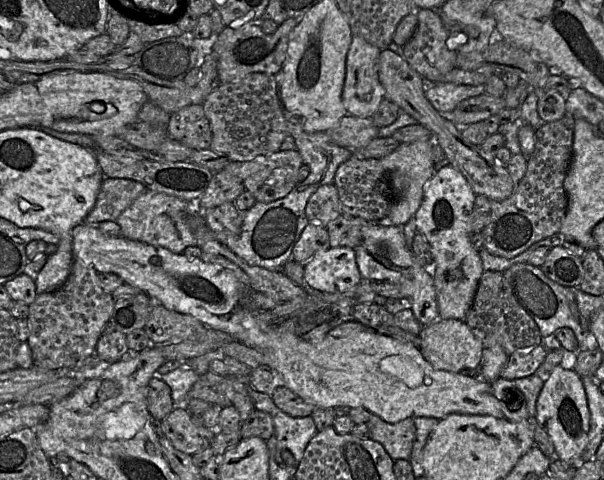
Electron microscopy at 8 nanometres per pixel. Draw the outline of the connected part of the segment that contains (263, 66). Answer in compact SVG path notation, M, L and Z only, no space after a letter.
M287 18L272 34L266 34L260 27L260 20L252 21L239 28L225 26L213 37L213 51L218 59L218 77L220 83L238 81L245 76L261 72L269 75L278 73L284 64L290 35L298 19Z

